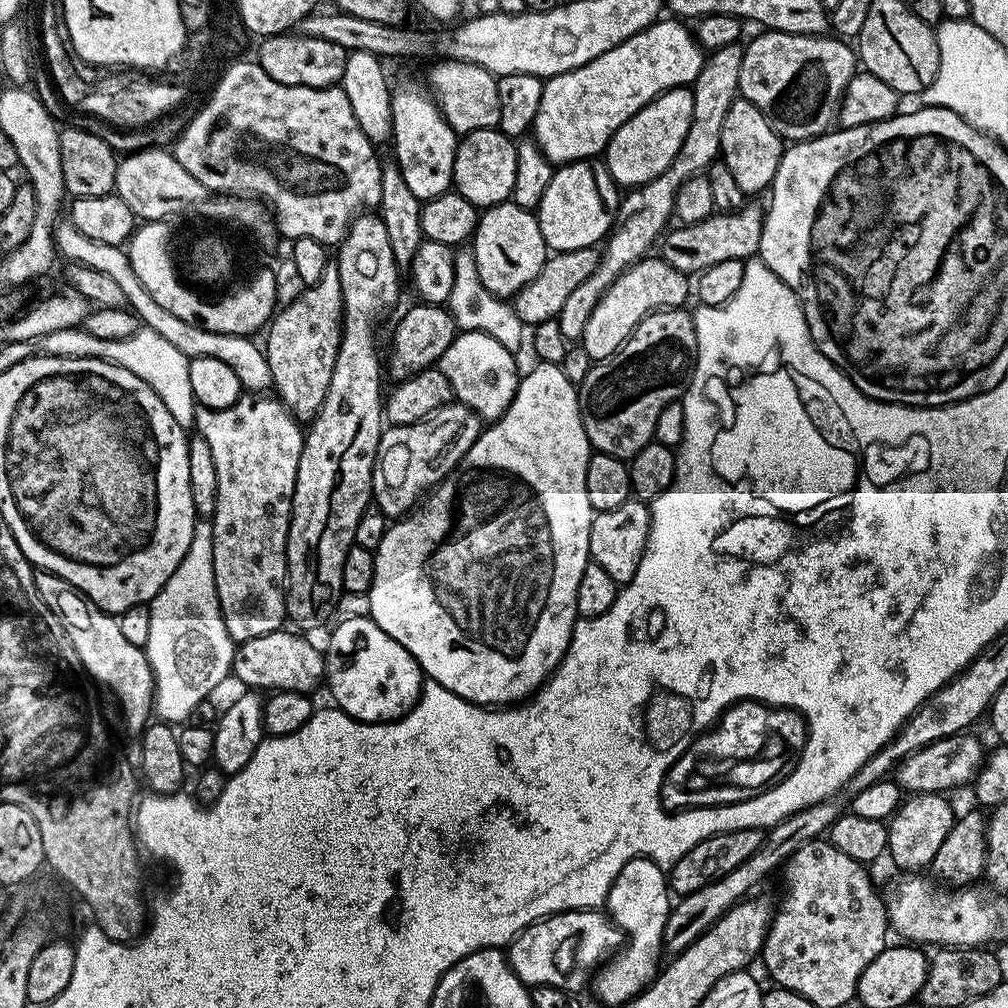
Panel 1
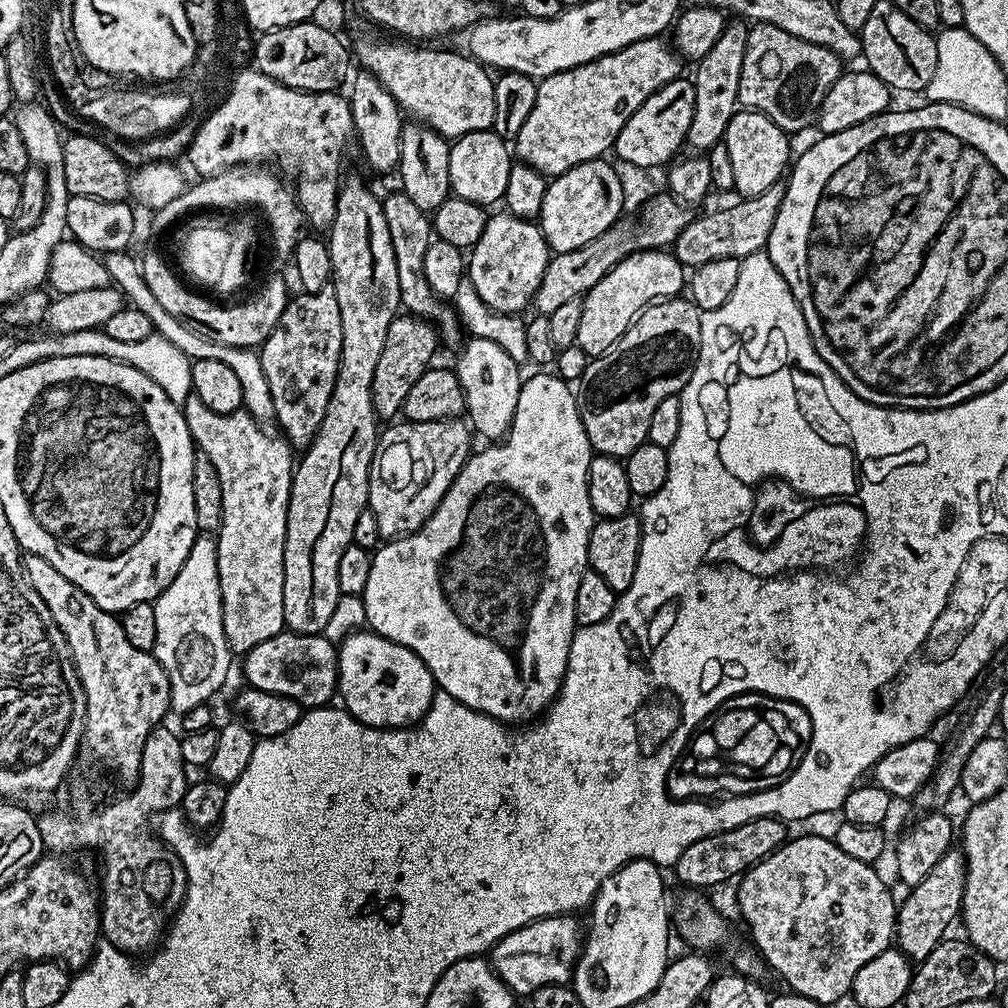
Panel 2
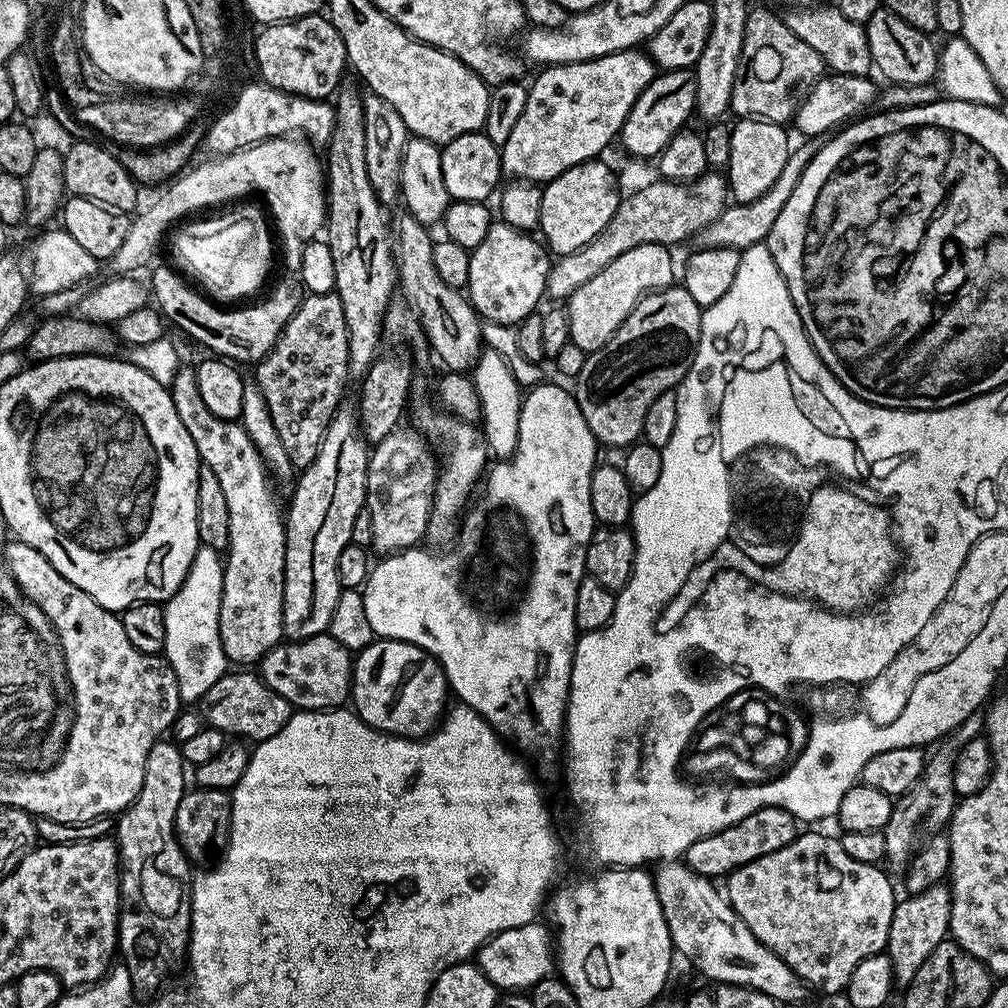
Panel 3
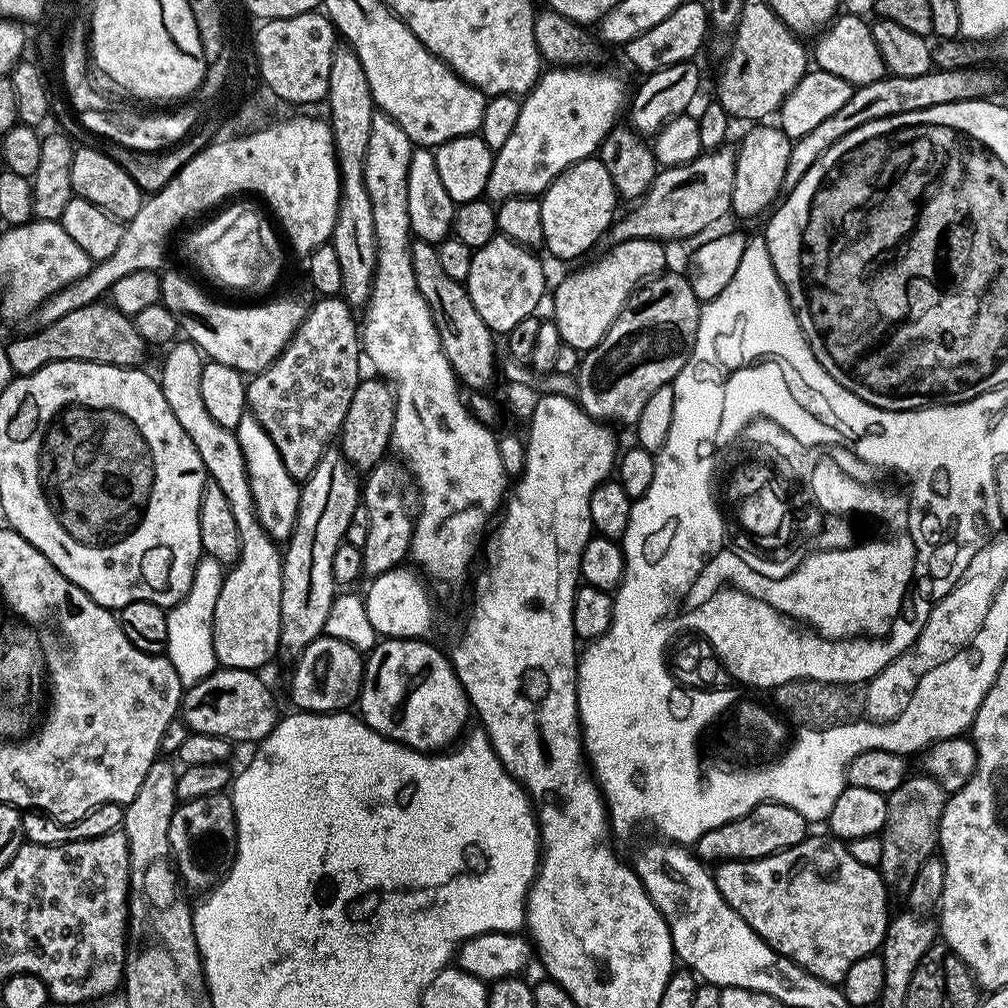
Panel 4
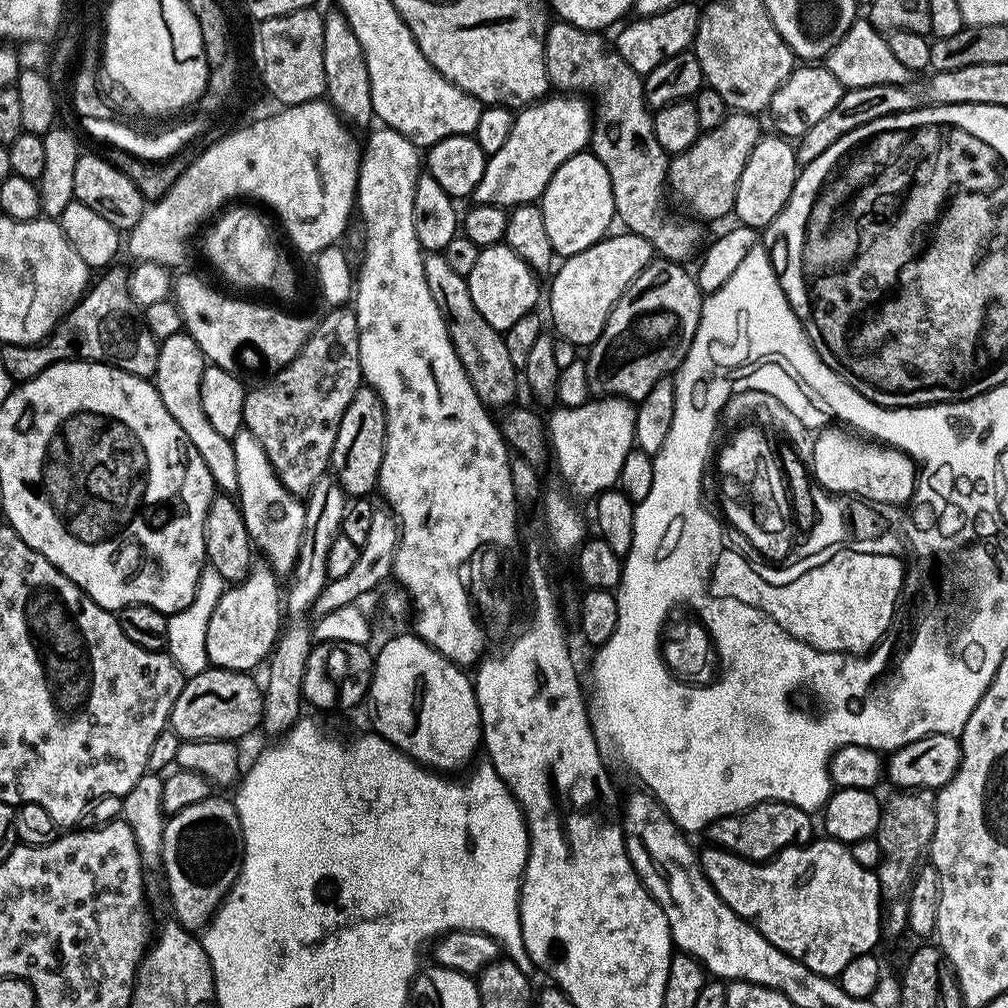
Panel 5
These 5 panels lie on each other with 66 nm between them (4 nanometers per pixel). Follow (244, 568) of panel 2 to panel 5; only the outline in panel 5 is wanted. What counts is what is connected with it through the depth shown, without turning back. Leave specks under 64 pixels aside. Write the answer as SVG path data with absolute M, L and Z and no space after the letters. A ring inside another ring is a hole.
M185 331L159 341L159 346L160 353L156 363L154 383L162 398L162 406L170 410L174 422L182 426L186 438L194 442L194 450L202 454L202 462L206 462L206 470L210 470L217 489L224 494L235 493L236 467L234 466L232 441L229 437L218 434L214 426L210 426L210 418L206 418L206 410L202 410L200 387L202 386L202 374L206 367L203 350L198 346L198 342L194 342L194 338ZM254 566L248 576L235 586L225 587L218 606L210 614L210 626L206 626L206 654L213 668L225 668L231 672L251 673L265 663L272 655L272 649L280 638L282 627L282 584L275 572L267 566Z

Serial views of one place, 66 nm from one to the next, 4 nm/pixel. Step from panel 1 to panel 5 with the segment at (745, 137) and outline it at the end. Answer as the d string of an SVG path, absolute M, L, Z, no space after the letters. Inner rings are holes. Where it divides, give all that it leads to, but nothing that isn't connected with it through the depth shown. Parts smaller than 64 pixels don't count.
M779 134L771 135L761 135L754 150L750 150L750 158L746 158L742 178L738 178L738 190L734 198L734 216L738 218L736 220L741 225L757 230L767 229L778 218L794 190L798 175L793 141Z

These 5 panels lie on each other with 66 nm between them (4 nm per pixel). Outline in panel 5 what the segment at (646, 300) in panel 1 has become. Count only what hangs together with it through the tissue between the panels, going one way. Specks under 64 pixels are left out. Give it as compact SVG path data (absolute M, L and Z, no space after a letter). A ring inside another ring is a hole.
M620 230L617 236L609 234L594 246L563 257L559 261L560 269L558 264L551 273L552 289L546 292L548 312L556 327L555 335L577 346L591 346L602 334L606 318L610 318L610 310L614 310L626 286L630 286L630 282L634 282L634 278L638 278L638 274L642 274L653 259L652 244L627 230Z

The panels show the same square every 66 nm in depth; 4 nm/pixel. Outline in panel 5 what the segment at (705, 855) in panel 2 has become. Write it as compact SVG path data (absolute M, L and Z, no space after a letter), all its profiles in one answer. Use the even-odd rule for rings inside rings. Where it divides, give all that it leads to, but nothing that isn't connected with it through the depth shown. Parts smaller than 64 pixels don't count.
M765 802L757 804L742 812L735 812L732 816L724 816L716 820L706 830L713 845L725 848L727 852L737 852L747 860L763 862L771 860L783 848L790 848L798 844L807 844L813 839L813 817L793 804L779 802Z

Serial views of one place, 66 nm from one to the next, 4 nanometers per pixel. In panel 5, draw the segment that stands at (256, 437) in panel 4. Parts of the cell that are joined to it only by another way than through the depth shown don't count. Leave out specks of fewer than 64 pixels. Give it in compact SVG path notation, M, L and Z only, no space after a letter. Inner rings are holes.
M242 430L231 437L231 441L236 467L235 495L252 539L252 547L259 555L260 552L264 555L263 563L277 577L291 577L298 562L298 550L302 550L302 534L306 530L305 501L282 486L274 466L270 466L270 458L266 458L266 450L262 450L262 442L258 442L254 434Z

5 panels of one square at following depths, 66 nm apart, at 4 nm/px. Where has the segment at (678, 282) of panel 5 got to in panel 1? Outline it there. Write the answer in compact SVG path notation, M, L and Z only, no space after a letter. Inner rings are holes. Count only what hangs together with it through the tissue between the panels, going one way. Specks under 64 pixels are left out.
M683 307L662 308L650 313L630 334L630 338L615 354L593 363L590 374L578 386L580 417L589 445L597 452L605 452L625 462L631 461L642 446L653 443L658 426L658 414L666 406L677 403L692 384L698 358L698 338L692 321L693 313Z

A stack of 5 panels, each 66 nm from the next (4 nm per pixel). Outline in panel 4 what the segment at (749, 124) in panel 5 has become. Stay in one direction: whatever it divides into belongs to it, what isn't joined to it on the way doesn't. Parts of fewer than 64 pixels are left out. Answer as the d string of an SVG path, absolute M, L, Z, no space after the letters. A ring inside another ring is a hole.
M728 146L715 150L704 150L694 162L657 171L647 192L639 197L638 203L628 213L617 215L606 236L612 244L627 240L684 240L696 236L716 224L724 215L732 212L734 194L735 151Z

